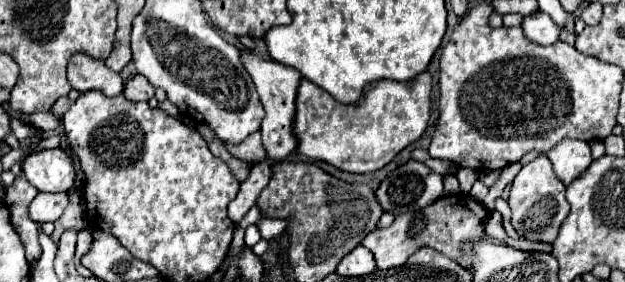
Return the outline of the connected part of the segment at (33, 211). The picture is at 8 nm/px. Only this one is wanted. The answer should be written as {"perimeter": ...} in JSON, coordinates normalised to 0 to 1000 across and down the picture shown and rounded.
{"perimeter":[[[62,681],[46,730],[46,766],[59,794],[88,787],[98,766],[98,752],[104,745],[107,723],[110,723],[110,702],[107,702],[104,681],[98,681],[98,688]]]}

